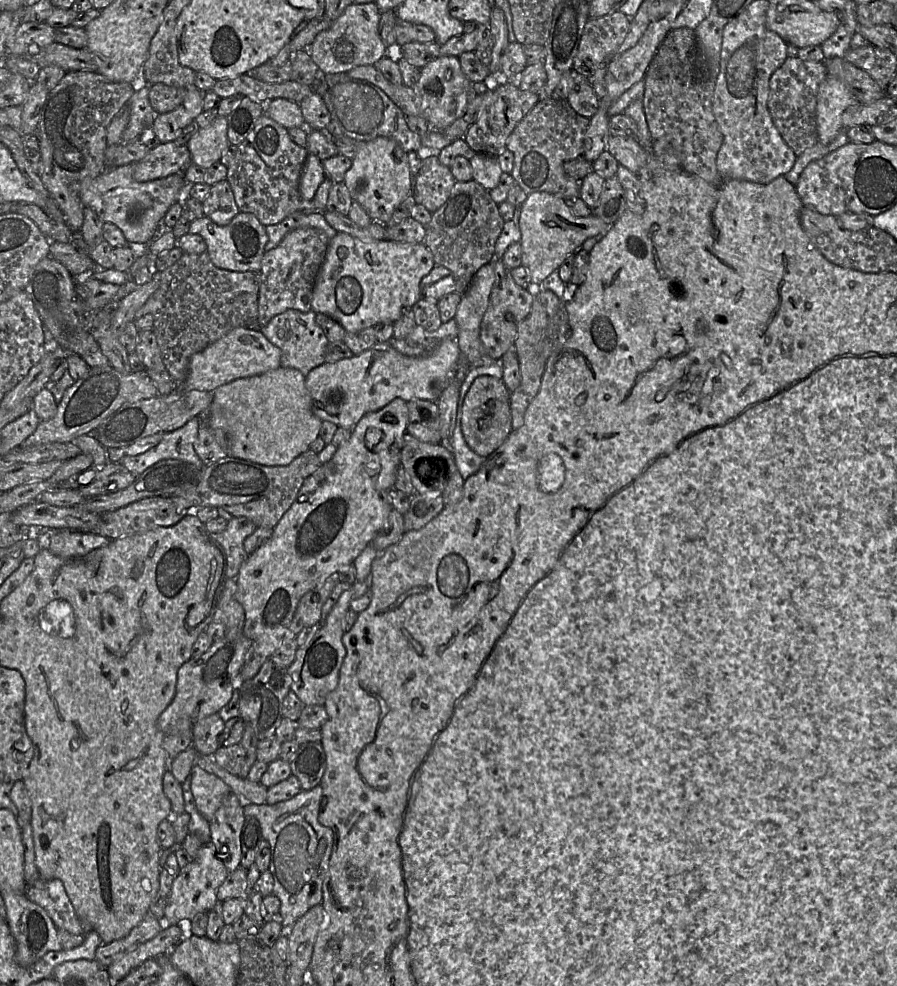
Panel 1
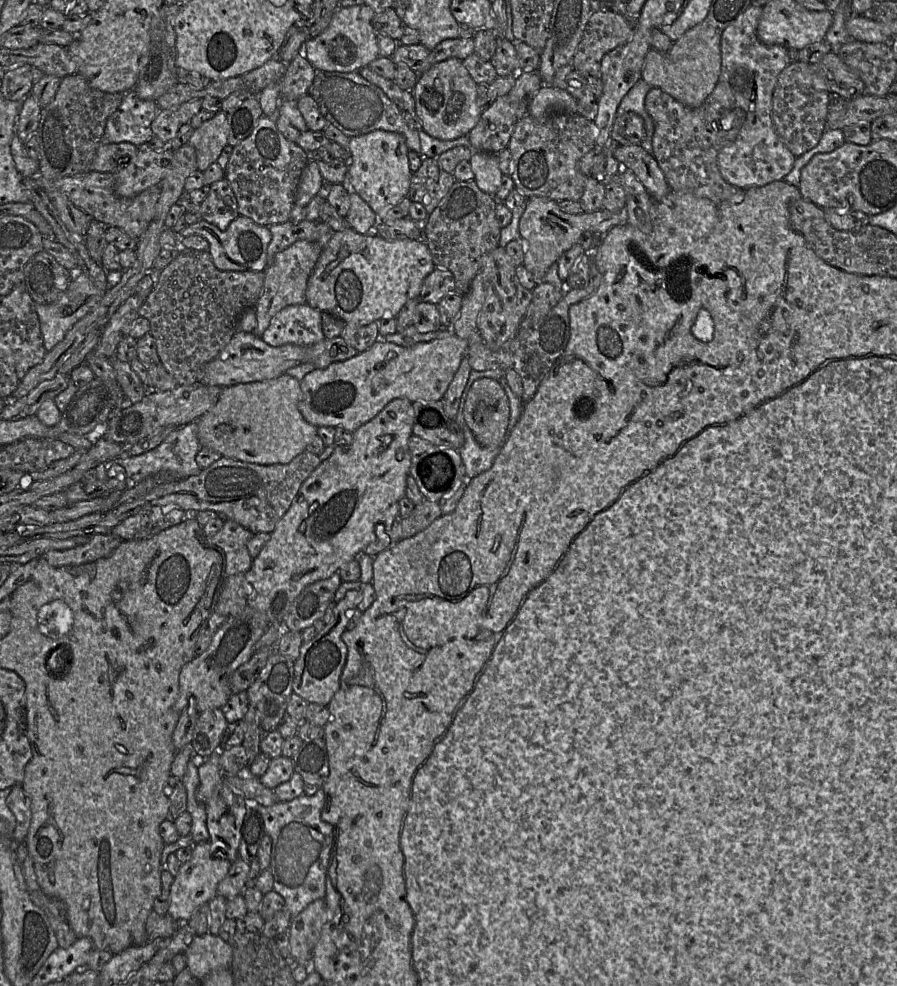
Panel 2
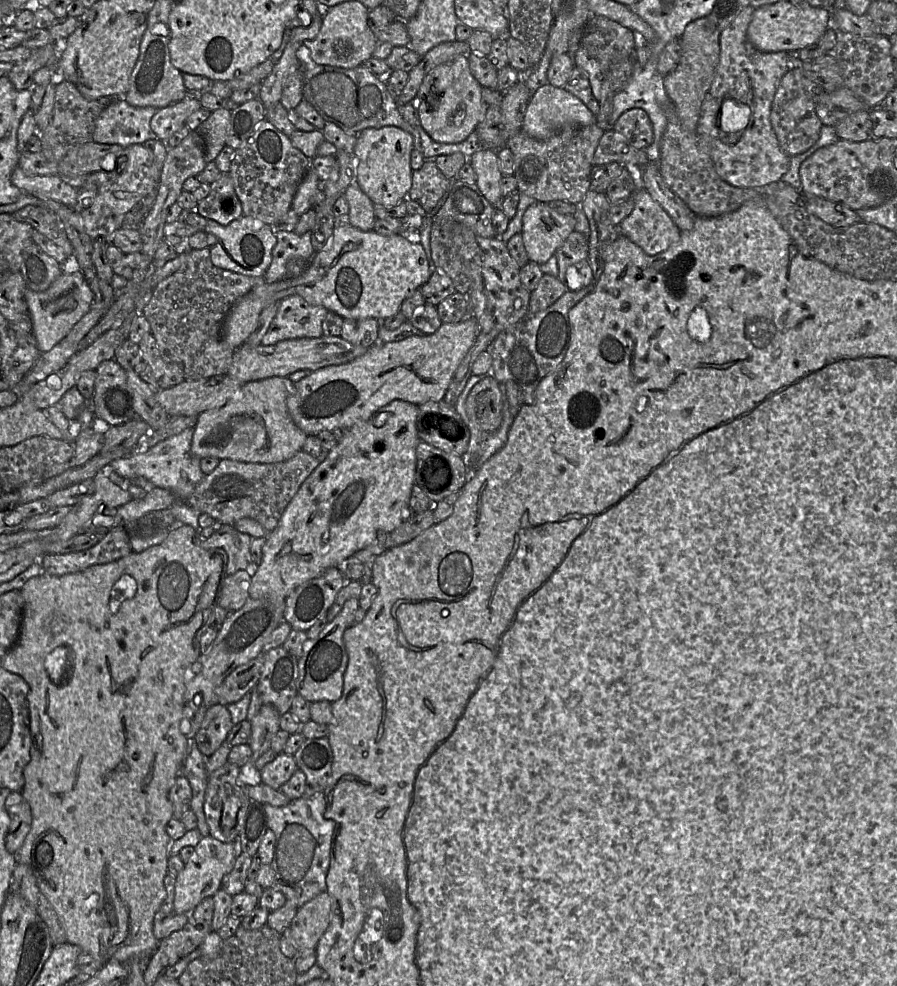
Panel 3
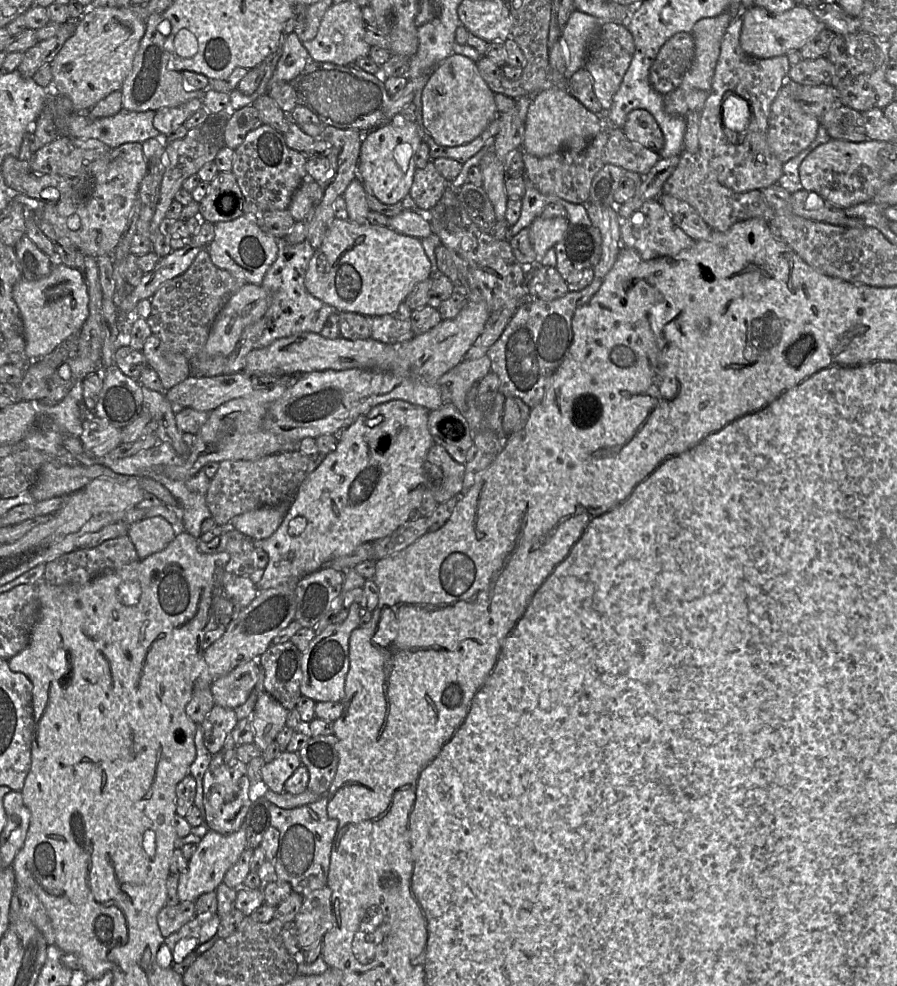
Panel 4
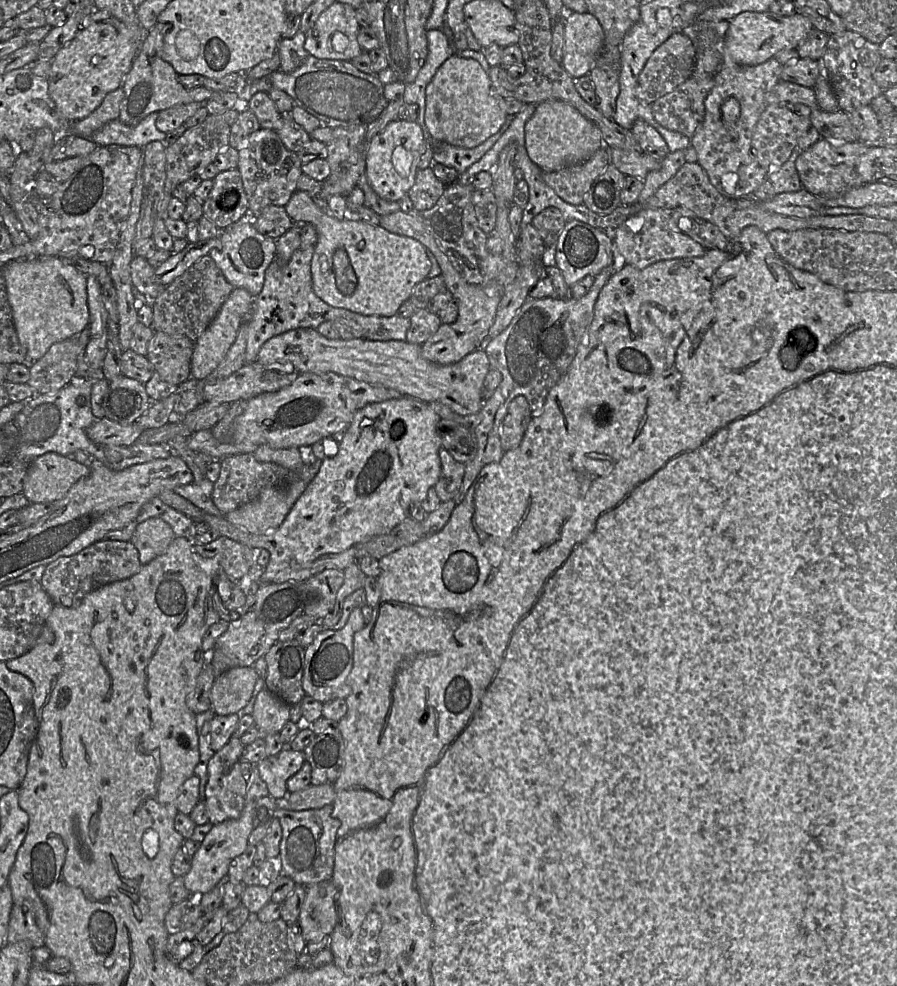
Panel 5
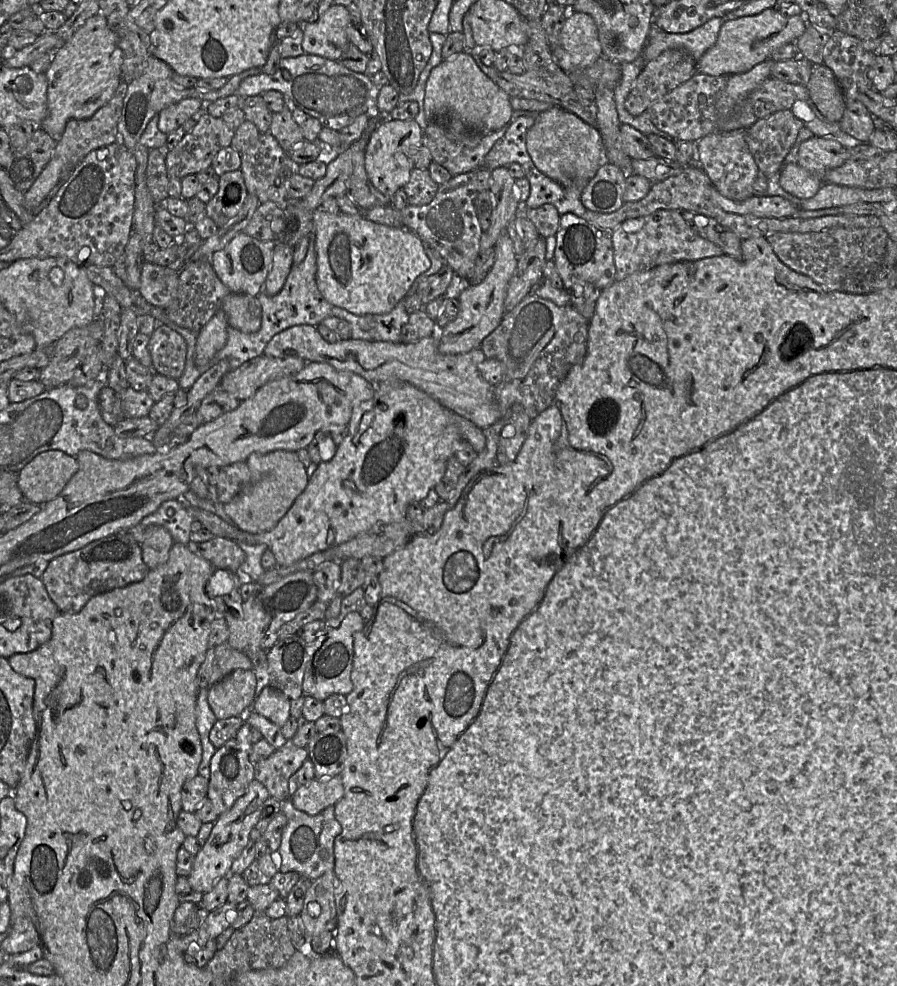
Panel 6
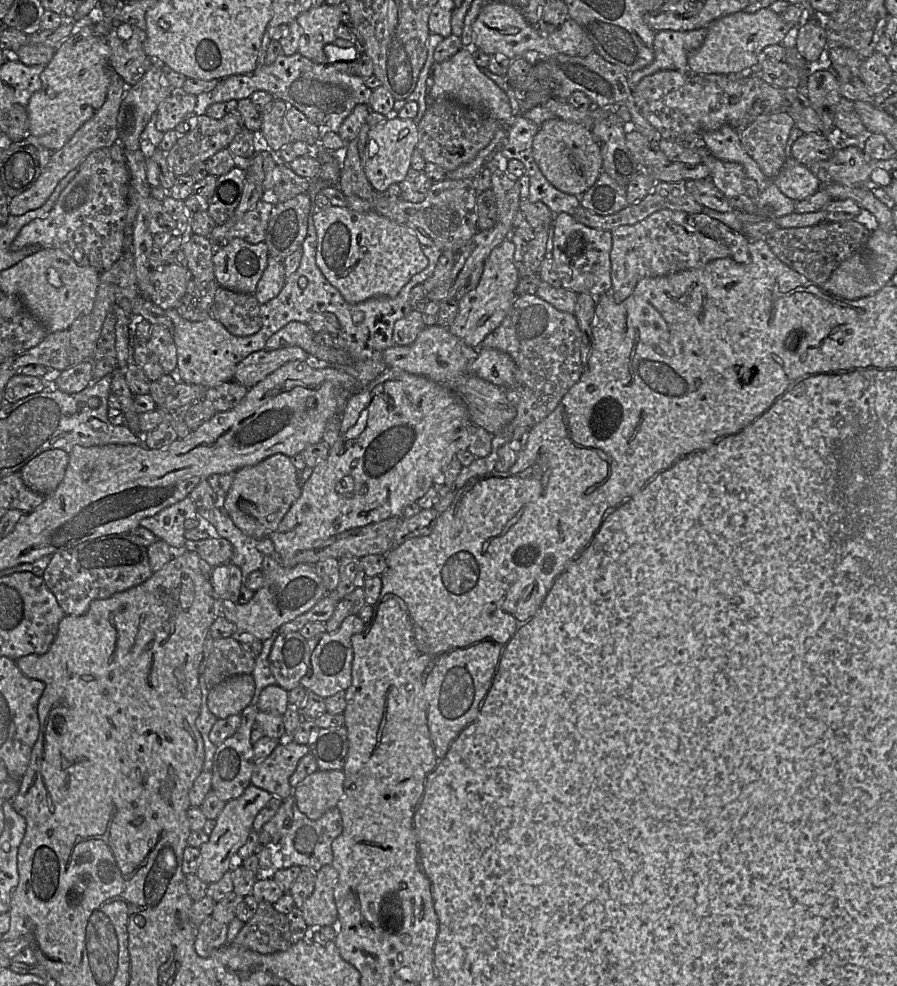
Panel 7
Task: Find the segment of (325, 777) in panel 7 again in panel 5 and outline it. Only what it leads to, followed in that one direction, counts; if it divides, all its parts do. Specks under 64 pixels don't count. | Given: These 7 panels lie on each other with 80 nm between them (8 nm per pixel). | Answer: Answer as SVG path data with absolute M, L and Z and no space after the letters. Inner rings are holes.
M331 783L309 785L307 788L289 793L280 801L281 806L293 811L319 809L325 805L333 804L335 799L334 786Z

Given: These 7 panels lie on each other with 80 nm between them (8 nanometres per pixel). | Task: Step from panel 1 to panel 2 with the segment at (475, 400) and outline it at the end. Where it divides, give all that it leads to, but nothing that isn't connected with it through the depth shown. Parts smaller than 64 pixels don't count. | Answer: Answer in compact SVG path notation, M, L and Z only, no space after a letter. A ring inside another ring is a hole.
M493 378L476 380L465 400L464 420L483 447L501 447L509 434L510 408L504 388Z

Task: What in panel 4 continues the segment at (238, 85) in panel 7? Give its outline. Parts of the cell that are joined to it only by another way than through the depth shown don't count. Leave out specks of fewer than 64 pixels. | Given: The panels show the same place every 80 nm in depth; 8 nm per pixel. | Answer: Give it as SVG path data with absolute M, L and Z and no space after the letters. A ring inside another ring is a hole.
M313 60L288 83L296 93L297 104L312 111L324 125L323 129L333 126L369 132L387 123L386 107L391 96L385 88L384 79L364 71L355 63L337 65Z

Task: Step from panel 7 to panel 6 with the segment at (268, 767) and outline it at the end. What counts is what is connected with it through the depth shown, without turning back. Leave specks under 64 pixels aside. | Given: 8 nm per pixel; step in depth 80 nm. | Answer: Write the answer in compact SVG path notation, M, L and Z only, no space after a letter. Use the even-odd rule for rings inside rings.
M286 743L270 756L254 764L254 779L262 783L272 798L289 801L289 779L308 758L308 751Z

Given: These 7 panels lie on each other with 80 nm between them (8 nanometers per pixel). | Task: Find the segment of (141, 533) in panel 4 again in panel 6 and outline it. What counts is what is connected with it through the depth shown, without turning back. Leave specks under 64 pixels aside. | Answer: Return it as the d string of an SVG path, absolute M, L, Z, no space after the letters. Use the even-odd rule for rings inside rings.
M159 525L147 526L140 543L142 558L147 567L152 570L163 564L168 559L173 544L173 538L167 529Z

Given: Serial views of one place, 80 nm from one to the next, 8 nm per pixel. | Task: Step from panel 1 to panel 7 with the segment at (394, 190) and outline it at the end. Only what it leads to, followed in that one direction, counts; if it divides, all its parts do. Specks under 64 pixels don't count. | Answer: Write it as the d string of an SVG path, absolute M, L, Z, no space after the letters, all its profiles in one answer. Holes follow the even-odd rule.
M385 119L370 130L365 148L365 174L376 192L386 193L390 185L399 184L406 178L418 141L419 129L415 119Z

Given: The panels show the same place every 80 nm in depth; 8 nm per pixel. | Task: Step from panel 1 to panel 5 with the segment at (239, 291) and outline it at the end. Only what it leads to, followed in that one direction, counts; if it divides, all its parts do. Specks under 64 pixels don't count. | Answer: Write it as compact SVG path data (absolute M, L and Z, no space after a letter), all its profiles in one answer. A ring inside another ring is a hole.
M205 255L175 278L155 300L150 302L153 312L151 328L154 332L185 336L195 343L233 290L234 287L226 280L211 257Z

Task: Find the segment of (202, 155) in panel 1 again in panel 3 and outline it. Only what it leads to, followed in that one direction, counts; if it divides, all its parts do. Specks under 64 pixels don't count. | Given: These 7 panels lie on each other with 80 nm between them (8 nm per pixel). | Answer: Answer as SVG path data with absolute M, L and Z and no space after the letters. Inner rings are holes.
M227 101L226 107L211 112L211 115L195 130L204 140L206 163L213 162L226 146L231 110L235 106L237 105L231 105Z

